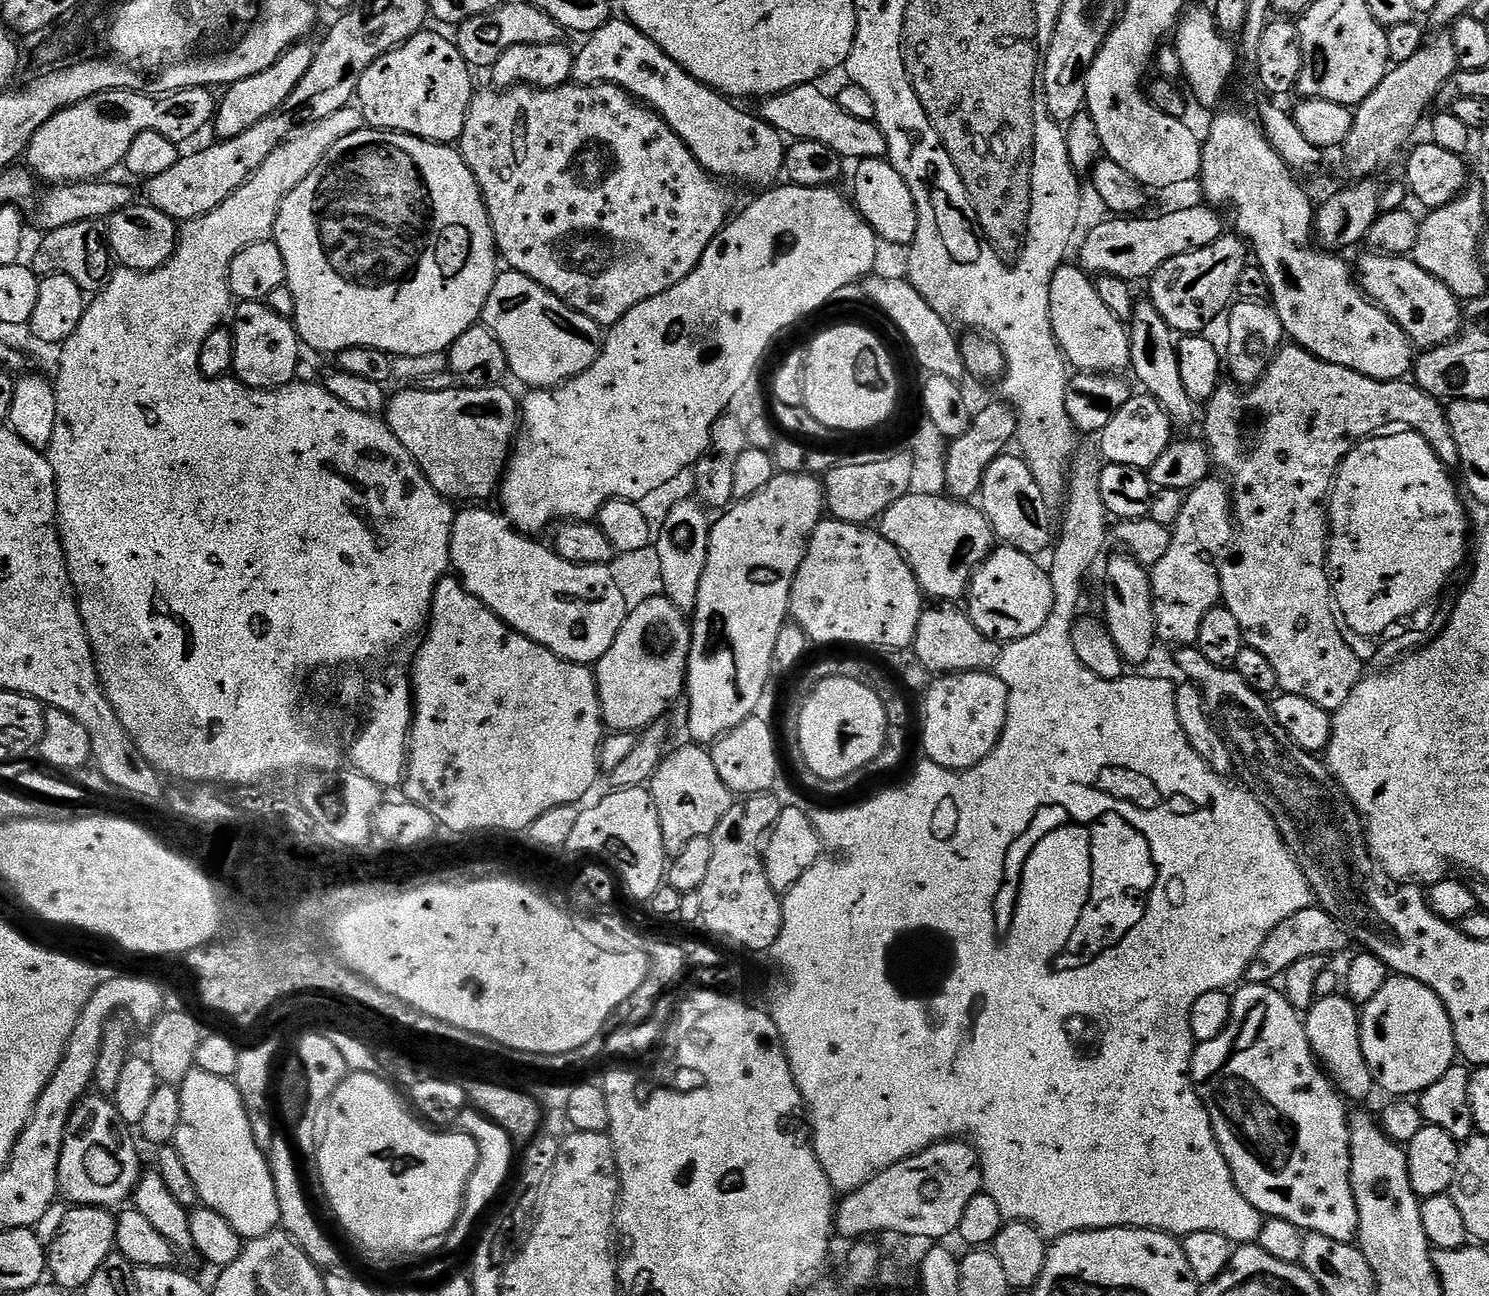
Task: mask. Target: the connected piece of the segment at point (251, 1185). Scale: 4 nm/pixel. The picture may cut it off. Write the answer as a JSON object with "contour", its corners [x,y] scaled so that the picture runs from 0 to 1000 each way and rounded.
{"contour":[[[130,826],[120,841],[122,863],[117,885],[120,887],[122,897],[125,897],[134,928],[149,937],[163,955],[179,954],[186,950],[188,934],[183,899],[171,883],[167,857],[156,834],[152,830]]]}

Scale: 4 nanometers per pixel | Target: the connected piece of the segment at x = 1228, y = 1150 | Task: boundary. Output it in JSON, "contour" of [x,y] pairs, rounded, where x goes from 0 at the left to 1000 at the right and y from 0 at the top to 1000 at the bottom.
{"contour":[[[835,758],[827,766],[827,782],[825,784],[825,791],[819,796],[818,801],[807,802],[803,806],[801,813],[801,835],[803,838],[803,843],[807,846],[809,853],[811,856],[817,880],[826,900],[829,912],[834,922],[838,925],[839,931],[842,931],[845,934],[849,936],[850,939],[866,941],[870,948],[872,948],[876,951],[885,951],[891,955],[896,955],[899,958],[907,960],[911,956],[913,950],[913,941],[907,912],[907,903],[908,902],[907,858],[903,856],[903,850],[899,842],[888,826],[887,822],[884,820],[881,808],[877,801],[874,782],[871,781],[869,776],[866,776],[862,765],[857,763],[856,765],[856,762],[852,759]]]}

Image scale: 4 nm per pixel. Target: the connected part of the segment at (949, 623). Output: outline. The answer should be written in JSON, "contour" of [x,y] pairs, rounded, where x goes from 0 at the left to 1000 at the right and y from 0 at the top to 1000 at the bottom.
{"contour":[[[629,468],[631,469],[621,468],[618,474],[615,492],[612,494],[612,502],[615,504],[619,514],[622,514],[626,520],[641,520],[643,519],[663,519],[668,516],[672,512],[672,498],[668,494],[662,492],[657,483],[649,474],[649,471],[642,470],[642,468]]]}

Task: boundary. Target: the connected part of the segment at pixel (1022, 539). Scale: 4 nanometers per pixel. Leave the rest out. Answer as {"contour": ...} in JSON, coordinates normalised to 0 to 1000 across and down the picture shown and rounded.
{"contour":[[[673,350],[665,356],[662,366],[660,369],[657,391],[661,399],[665,403],[667,414],[672,421],[682,423],[688,426],[690,429],[698,430],[698,426],[701,426],[707,422],[707,398],[704,396],[704,383],[698,377],[698,371],[694,361],[682,352]]]}

